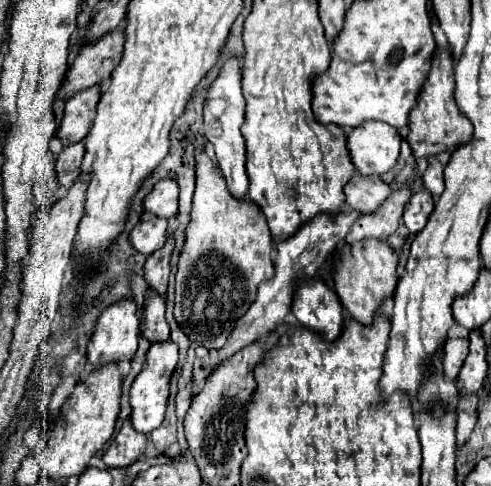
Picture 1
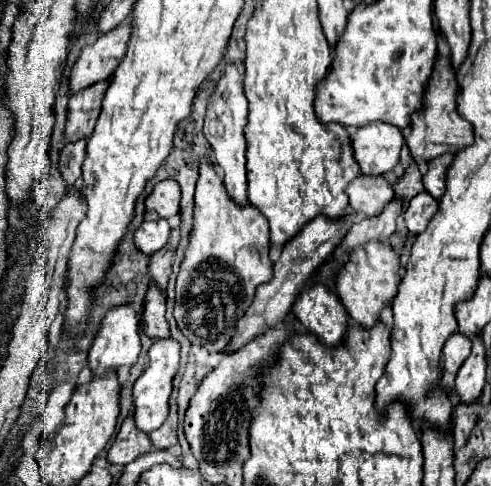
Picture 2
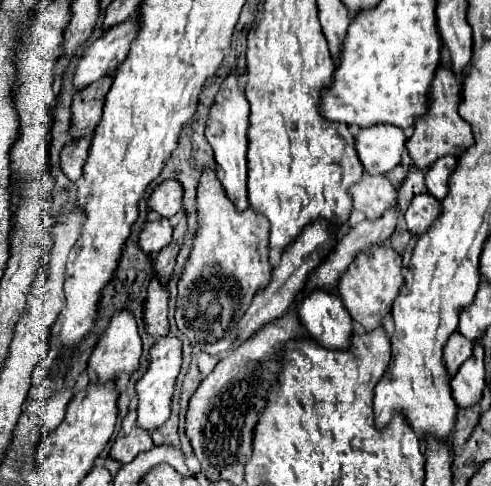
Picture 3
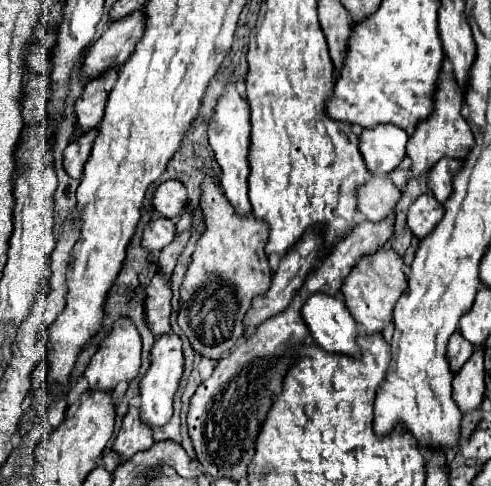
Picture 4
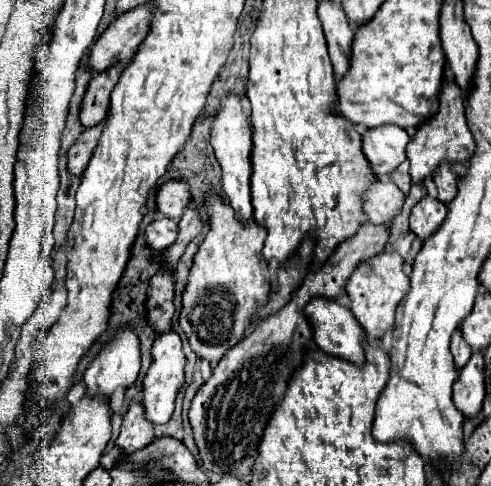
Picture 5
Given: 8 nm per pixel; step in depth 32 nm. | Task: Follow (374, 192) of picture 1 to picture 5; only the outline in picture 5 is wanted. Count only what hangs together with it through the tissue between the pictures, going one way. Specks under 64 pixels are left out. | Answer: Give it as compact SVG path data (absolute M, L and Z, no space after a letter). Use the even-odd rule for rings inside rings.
M378 178L368 192L364 192L364 214L372 224L392 222L404 204L404 194L394 182Z

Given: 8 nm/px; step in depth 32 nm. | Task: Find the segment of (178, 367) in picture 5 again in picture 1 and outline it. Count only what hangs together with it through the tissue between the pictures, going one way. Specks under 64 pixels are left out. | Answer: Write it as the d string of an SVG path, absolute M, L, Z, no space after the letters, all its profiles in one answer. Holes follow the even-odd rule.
M168 340L168 342L154 342L146 354L146 366L142 368L142 372L136 376L136 380L132 382L130 388L130 422L134 426L136 432L152 432L154 428L158 428L164 420L164 412L166 412L166 402L168 402L168 392L170 392L170 376L176 368L178 362L178 346Z

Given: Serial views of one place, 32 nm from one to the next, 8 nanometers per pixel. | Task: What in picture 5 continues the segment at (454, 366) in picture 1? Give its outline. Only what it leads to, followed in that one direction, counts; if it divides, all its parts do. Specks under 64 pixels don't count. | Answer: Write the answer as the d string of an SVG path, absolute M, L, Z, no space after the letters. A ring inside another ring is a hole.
M456 330L452 334L452 340L450 340L450 350L452 350L452 358L454 358L454 364L458 370L464 368L464 364L470 360L472 356L472 348L468 348L468 342L462 338L462 332Z

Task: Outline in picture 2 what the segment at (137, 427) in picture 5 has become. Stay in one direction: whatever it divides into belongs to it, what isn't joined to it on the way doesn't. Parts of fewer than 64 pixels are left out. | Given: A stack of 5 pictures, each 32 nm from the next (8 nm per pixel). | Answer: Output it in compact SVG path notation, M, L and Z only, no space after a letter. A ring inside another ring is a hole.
M132 414L122 422L122 428L114 440L114 444L110 446L108 454L106 454L106 462L108 464L120 464L126 466L132 460L136 460L138 456L146 454L150 448L150 438L148 434L136 430Z

